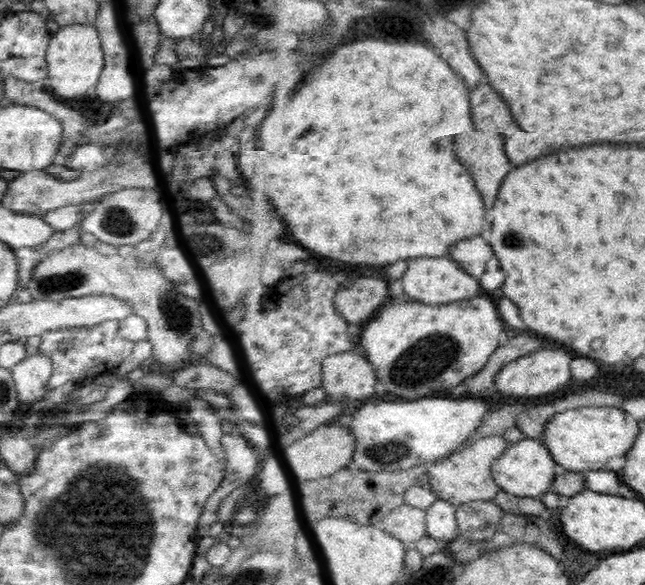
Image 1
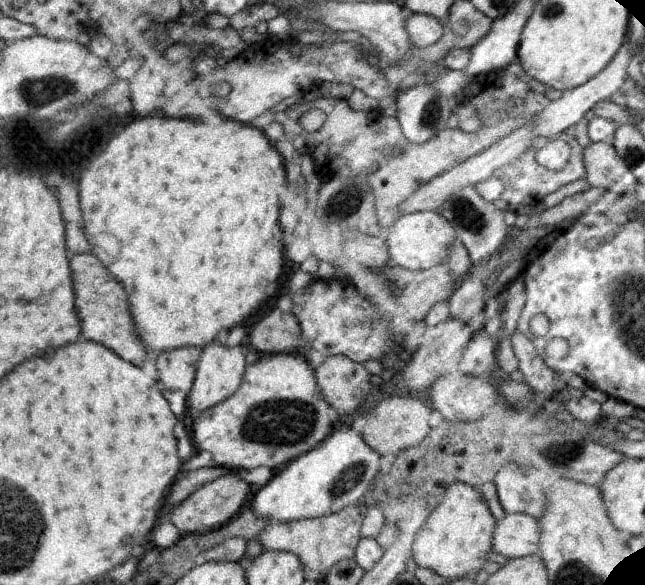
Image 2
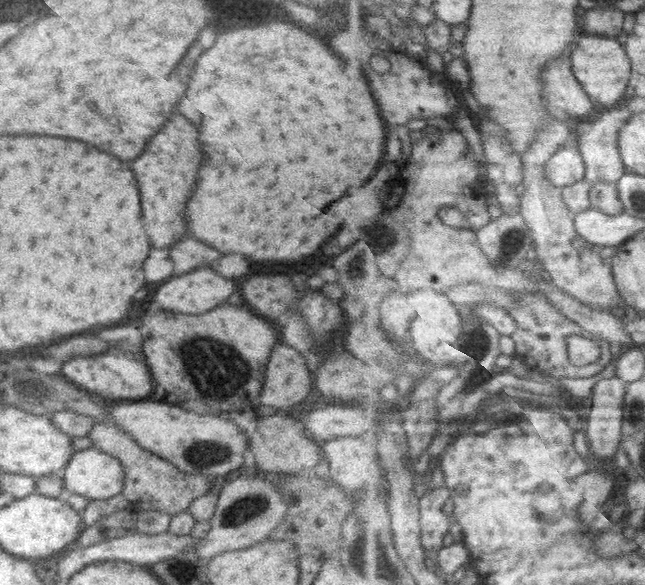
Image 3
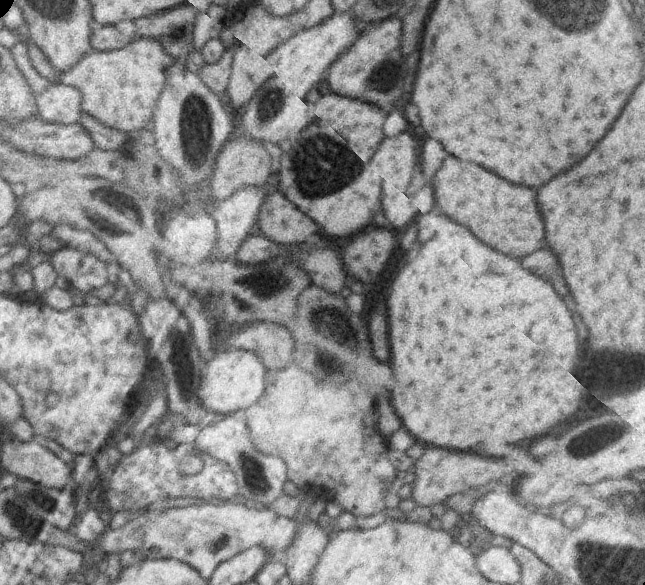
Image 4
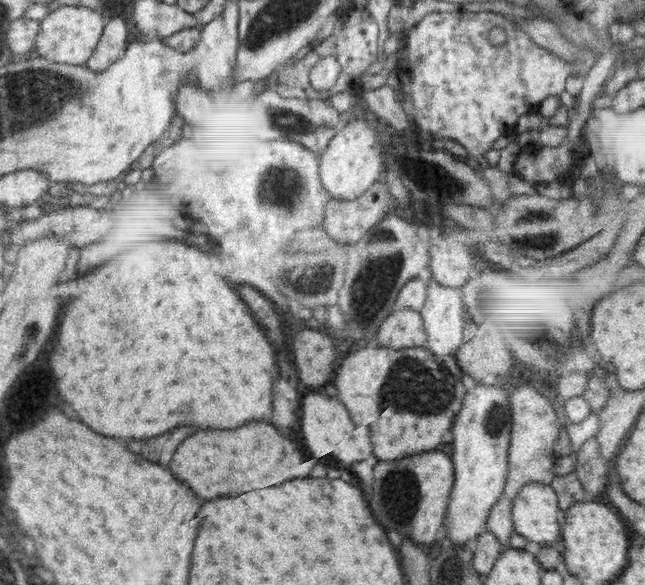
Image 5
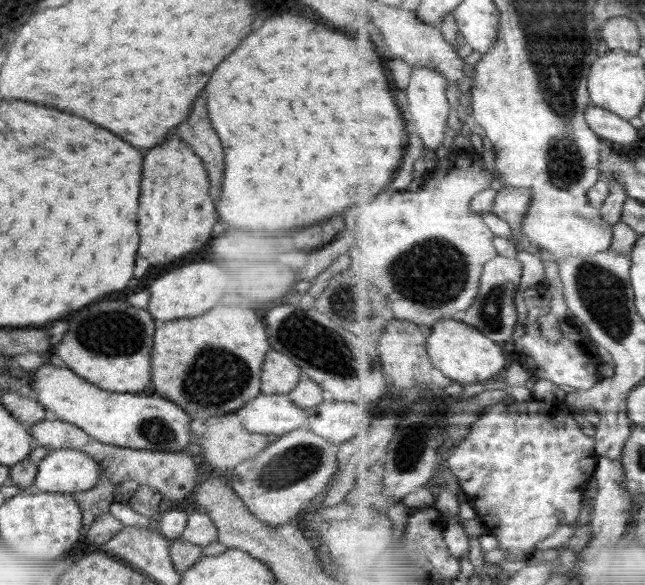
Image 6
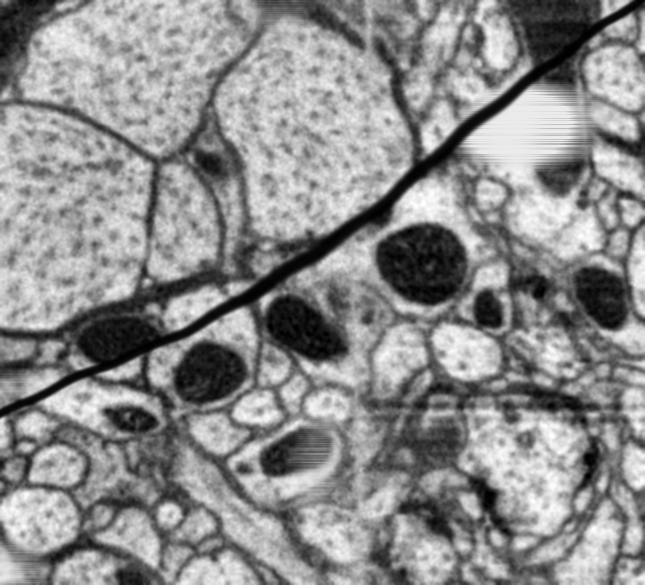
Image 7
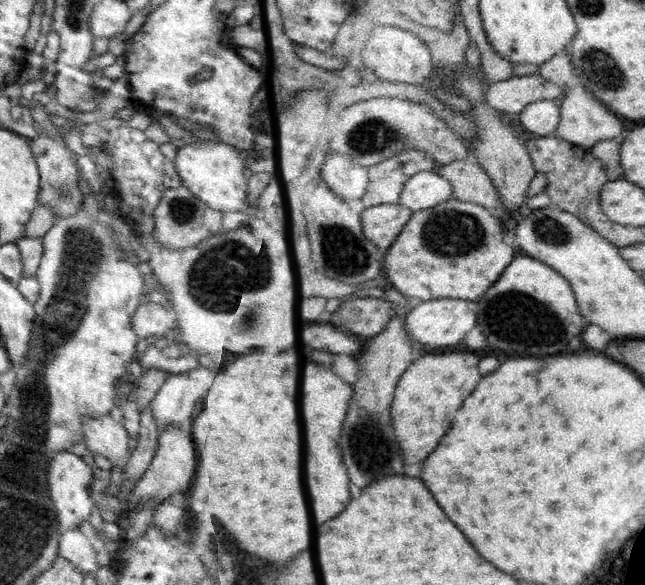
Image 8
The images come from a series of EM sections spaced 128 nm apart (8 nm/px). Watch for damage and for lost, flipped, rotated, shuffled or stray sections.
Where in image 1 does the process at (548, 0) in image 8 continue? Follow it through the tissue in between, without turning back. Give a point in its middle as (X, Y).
(359, 560)

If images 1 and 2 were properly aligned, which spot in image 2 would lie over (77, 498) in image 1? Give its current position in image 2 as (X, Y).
(640, 277)

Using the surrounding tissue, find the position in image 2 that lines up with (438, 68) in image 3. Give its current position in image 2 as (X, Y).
(263, 50)

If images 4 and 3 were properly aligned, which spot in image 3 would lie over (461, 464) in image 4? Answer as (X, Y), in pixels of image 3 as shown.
(388, 88)

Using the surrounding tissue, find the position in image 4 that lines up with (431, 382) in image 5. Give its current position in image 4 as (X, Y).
(308, 162)

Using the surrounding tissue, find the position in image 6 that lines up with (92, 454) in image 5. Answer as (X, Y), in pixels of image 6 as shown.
(196, 49)

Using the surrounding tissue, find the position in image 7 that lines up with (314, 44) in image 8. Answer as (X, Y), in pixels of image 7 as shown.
(402, 515)

